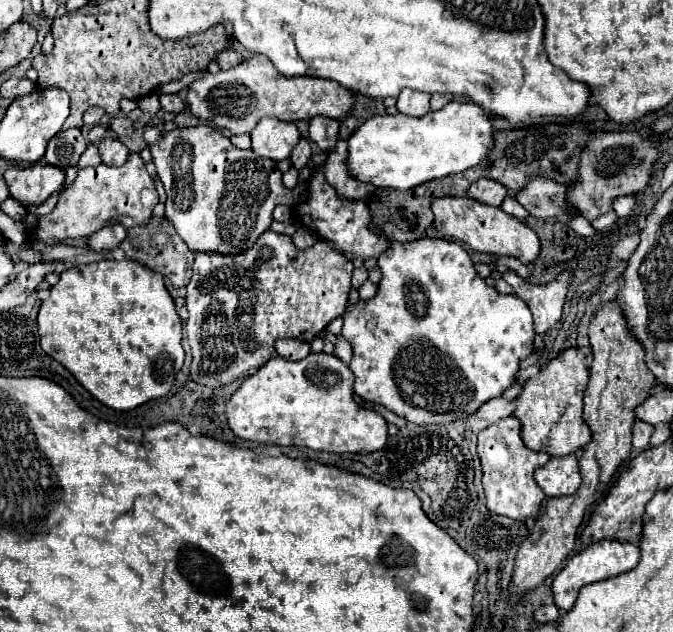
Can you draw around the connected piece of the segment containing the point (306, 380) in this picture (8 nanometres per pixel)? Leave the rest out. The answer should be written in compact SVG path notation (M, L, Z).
M310 353L302 361L290 361L280 355L272 357L260 371L246 377L240 389L226 401L226 419L230 431L246 441L256 443L276 443L284 447L306 447L312 451L326 453L372 453L384 447L388 437L388 425L376 411L360 409L354 403L352 393L354 375L346 363L334 355Z

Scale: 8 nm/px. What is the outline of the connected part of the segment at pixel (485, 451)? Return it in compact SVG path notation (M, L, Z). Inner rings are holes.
M516 417L502 419L492 423L488 429L478 433L478 457L482 463L482 485L486 495L486 507L502 517L510 517L516 521L538 519L538 509L546 495L534 481L534 469L546 465L550 461L548 453L528 451L520 439L520 421Z

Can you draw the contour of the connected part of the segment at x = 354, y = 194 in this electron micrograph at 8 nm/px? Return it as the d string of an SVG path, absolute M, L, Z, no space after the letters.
M338 141L336 149L328 155L324 163L324 177L328 185L336 189L336 193L348 201L364 201L368 199L376 187L356 181L346 167L346 157L348 157L348 145L346 141Z

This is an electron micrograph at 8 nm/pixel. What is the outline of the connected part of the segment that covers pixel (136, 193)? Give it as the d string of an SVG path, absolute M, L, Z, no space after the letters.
M130 153L128 161L122 167L86 167L78 171L76 181L60 195L56 209L50 215L40 217L40 223L32 235L28 235L26 249L20 249L20 259L24 263L36 263L40 261L40 253L30 249L30 241L42 241L42 243L58 243L66 237L90 237L94 231L106 227L108 223L122 223L124 227L144 225L148 223L154 205L158 203L158 193L154 189L152 177L144 169L144 161L140 155Z

